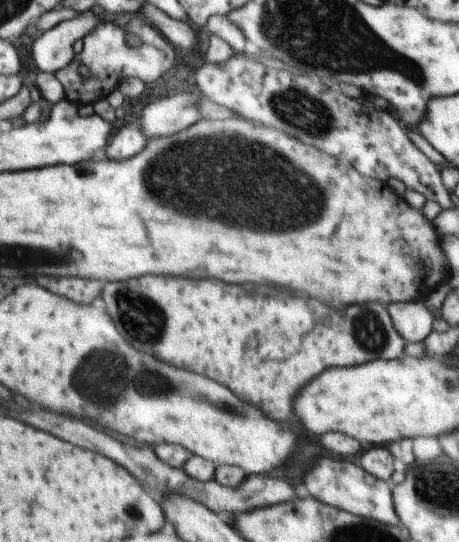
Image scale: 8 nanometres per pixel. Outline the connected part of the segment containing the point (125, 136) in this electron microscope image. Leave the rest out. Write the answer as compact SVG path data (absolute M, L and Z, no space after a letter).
M138 122L125 125L109 141L106 156L121 161L137 155L146 146L146 135Z

